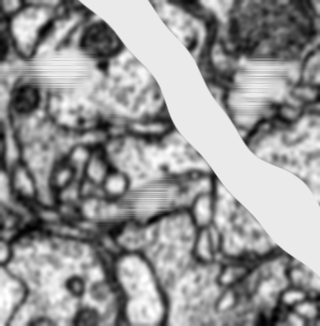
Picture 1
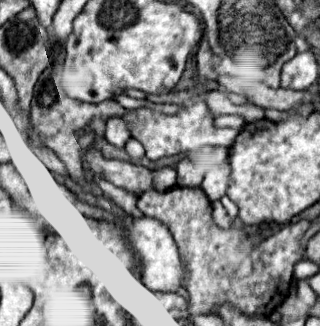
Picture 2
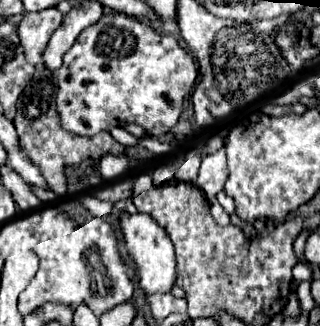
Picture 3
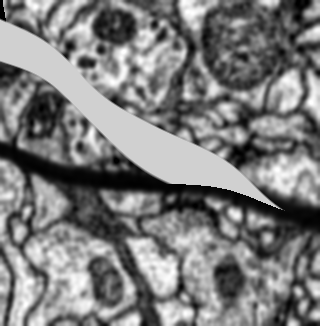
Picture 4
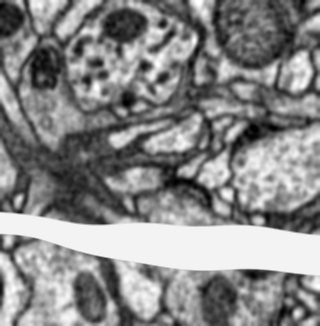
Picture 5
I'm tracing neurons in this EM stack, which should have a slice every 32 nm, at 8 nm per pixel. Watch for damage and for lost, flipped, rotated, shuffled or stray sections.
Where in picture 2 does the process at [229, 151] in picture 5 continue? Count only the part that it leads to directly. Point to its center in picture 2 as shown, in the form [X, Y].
[216, 182]

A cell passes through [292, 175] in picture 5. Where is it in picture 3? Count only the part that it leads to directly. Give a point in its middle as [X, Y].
[274, 165]

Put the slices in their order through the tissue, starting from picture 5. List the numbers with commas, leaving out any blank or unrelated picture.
5, 4, 3, 2, 1

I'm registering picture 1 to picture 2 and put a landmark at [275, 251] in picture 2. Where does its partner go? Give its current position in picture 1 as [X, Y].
[258, 280]

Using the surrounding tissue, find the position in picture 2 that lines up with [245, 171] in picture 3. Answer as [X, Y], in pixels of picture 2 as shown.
[250, 177]

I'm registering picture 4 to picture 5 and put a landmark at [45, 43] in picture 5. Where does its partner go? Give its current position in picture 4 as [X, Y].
[43, 89]

